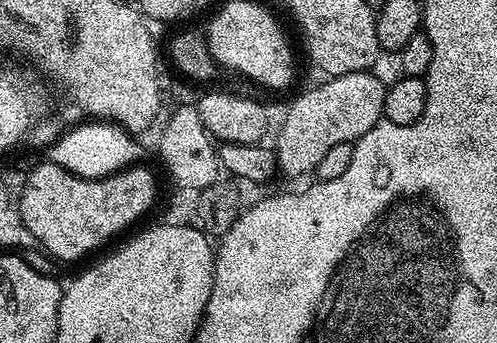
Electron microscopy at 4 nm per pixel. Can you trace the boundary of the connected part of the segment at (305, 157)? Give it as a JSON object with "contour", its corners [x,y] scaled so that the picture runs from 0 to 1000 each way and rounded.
{"contour":[[[748,207],[716,210],[714,216],[690,216],[656,230],[656,245],[646,245],[640,257],[630,257],[624,268],[614,268],[581,315],[581,329],[573,338],[573,353],[565,362],[565,376],[557,385],[557,484],[567,504],[581,513],[606,513],[612,501],[628,504],[642,484],[642,469],[666,426],[684,420],[710,420],[746,367],[755,367],[775,335],[775,262],[777,236],[767,236],[763,224],[751,222]]]}

